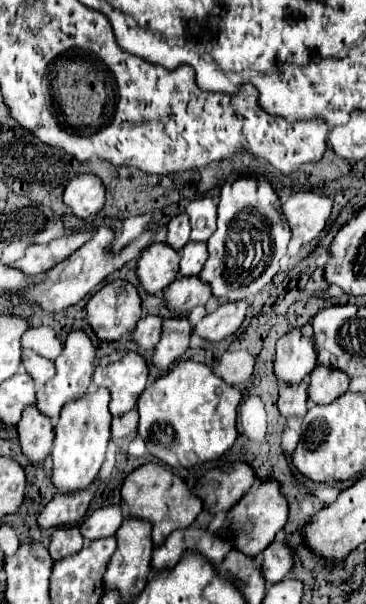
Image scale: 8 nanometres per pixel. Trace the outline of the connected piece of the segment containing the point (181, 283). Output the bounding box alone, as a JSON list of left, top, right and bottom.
[164,276,212,316]

